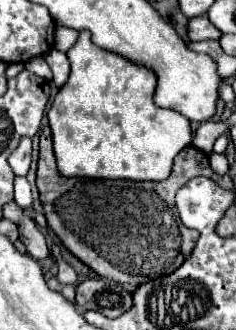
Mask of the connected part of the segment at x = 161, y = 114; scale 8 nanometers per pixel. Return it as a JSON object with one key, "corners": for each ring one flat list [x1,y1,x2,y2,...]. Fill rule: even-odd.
{"corners":[[82,31,78,41,66,53,70,59,70,79,54,97,48,121,54,139,58,171,64,177,88,179,132,179,132,181,164,181,172,171,174,157,192,143,190,121,172,109,160,109,154,103,156,73,130,59,100,49,90,41,90,33]]}

